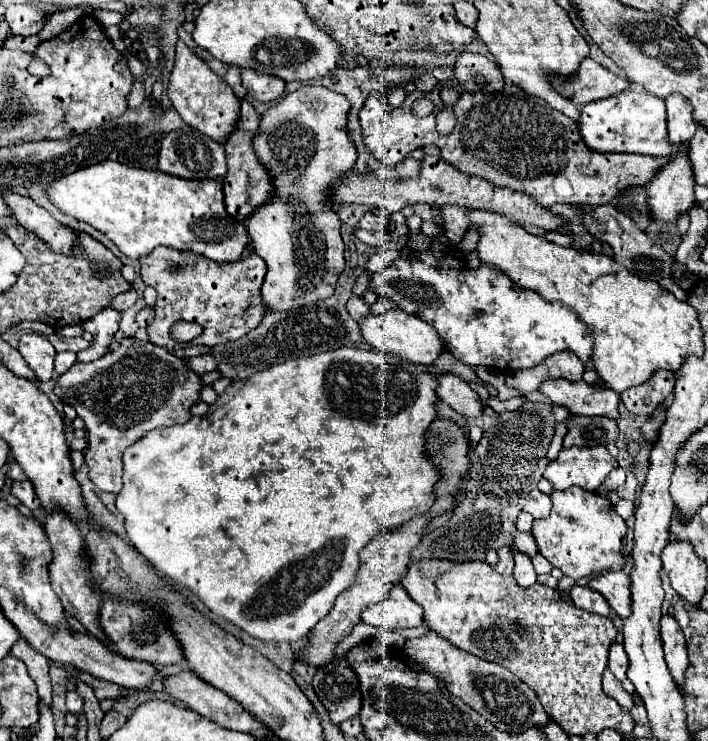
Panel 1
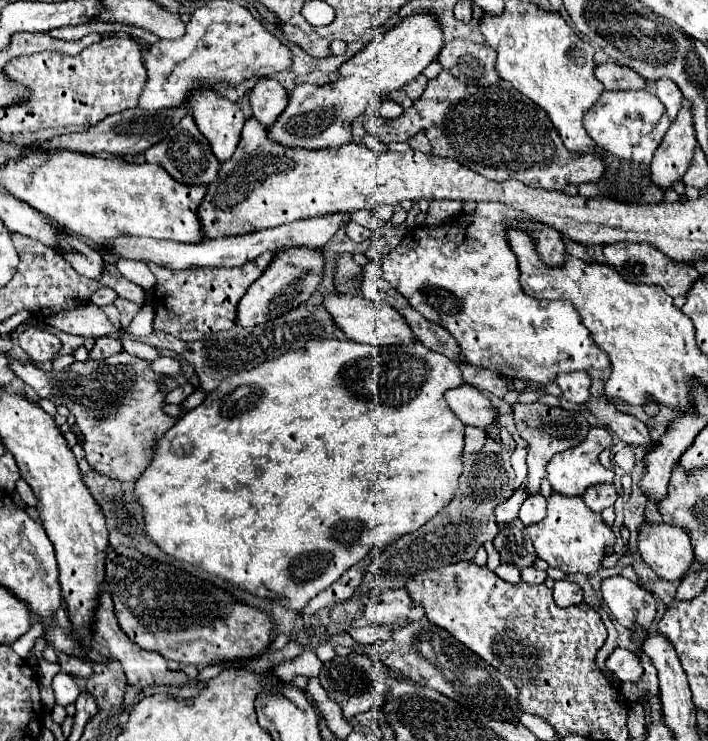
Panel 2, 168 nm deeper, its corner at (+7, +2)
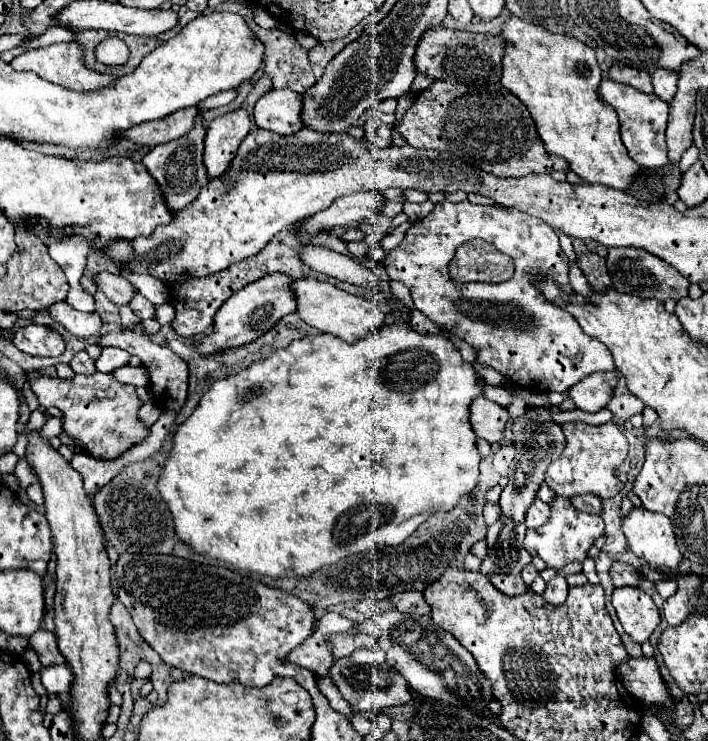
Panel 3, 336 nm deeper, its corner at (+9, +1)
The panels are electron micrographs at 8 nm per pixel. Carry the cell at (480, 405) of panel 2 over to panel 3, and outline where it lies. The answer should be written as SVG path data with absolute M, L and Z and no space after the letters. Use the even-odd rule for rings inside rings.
M476 397L470 405L470 425L474 433L488 443L498 443L508 421L508 411L486 397Z

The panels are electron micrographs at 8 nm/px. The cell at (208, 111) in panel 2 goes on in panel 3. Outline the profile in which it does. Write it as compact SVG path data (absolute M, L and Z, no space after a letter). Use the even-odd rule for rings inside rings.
M244 109L230 111L210 121L206 131L204 165L210 177L216 177L228 169L240 141L250 131L250 117Z

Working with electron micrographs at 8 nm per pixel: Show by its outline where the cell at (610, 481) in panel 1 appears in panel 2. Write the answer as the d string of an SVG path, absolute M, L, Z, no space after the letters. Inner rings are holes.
M598 484L598 486L590 486L584 494L582 494L584 504L594 510L594 512L602 512L604 508L612 506L616 502L616 488L614 484Z

